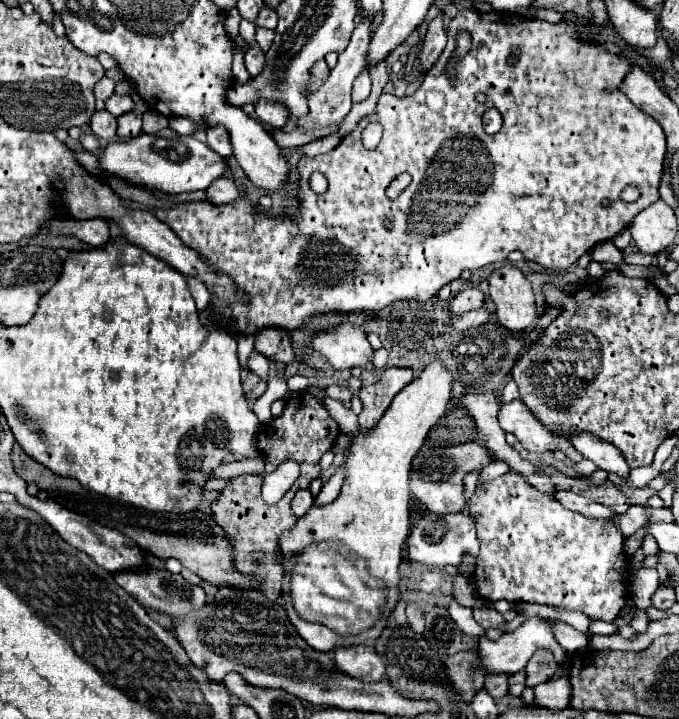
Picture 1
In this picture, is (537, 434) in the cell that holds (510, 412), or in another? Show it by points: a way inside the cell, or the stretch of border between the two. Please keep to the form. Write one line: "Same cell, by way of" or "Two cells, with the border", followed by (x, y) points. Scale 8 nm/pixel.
Same cell, by way of (525, 419)

